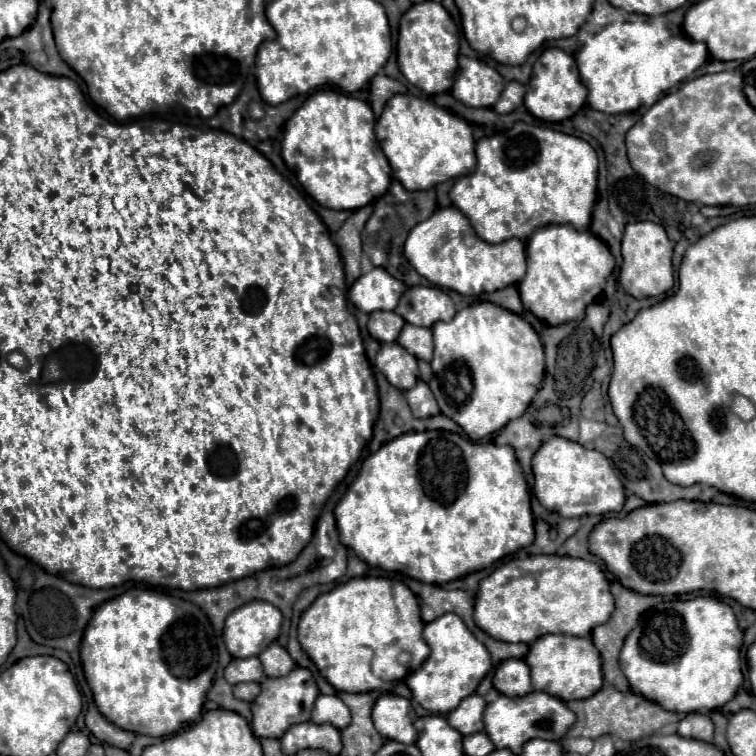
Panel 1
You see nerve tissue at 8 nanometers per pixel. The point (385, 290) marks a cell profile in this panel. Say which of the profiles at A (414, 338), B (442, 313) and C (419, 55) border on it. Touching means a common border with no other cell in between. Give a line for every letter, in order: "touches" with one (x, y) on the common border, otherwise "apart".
A: apart
B: touches (399, 298)
C: apart

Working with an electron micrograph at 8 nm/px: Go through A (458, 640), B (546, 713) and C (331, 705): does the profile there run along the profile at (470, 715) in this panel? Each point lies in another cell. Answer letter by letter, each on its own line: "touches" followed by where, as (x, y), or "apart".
A: touches (460, 702)
B: touches (482, 717)
C: apart

